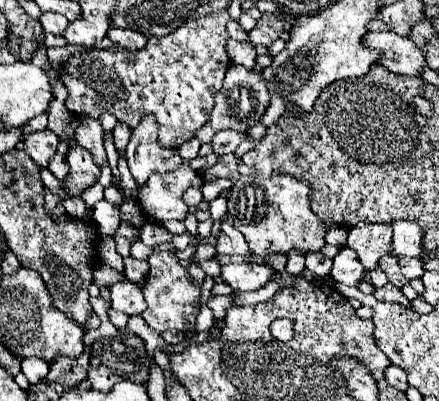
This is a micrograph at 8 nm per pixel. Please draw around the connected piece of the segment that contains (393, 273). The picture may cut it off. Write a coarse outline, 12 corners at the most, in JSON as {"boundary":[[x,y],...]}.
{"boundary":[[391,254],[379,260],[379,268],[397,288],[407,284],[399,260]]}

